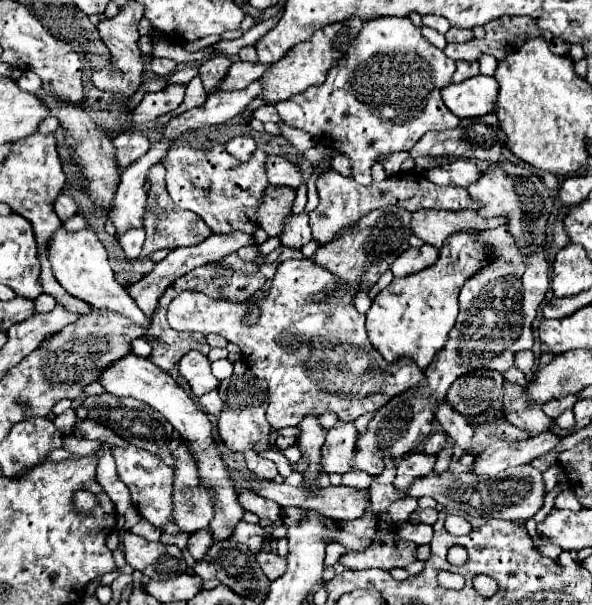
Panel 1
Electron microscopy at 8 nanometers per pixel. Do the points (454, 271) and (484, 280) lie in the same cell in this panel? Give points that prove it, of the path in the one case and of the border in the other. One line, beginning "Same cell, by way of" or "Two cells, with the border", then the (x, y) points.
Two cells, with the border (458, 314), (460, 313), (459, 297), (462, 286), (466, 283), (466, 280), (469, 280), (487, 264), (486, 249), (478, 242), (479, 238)

